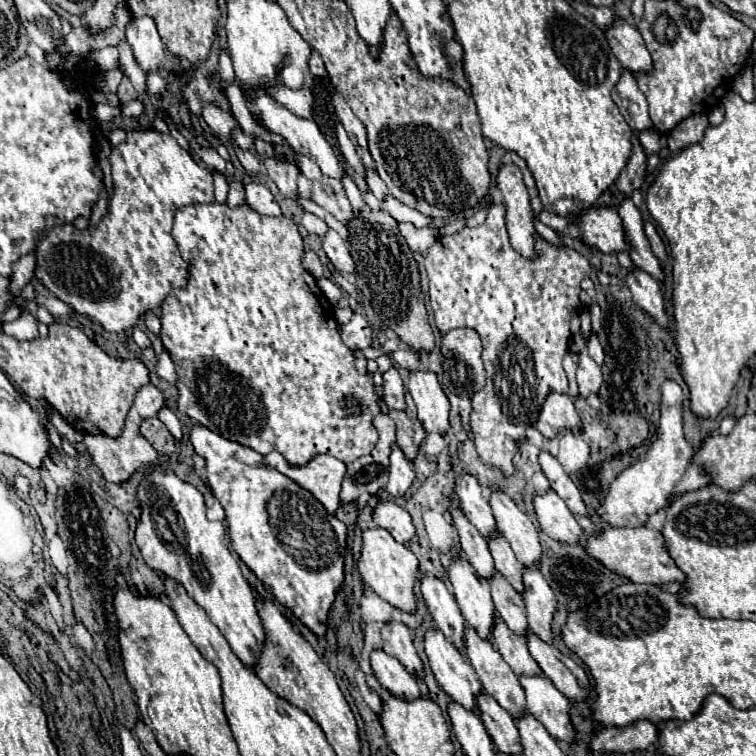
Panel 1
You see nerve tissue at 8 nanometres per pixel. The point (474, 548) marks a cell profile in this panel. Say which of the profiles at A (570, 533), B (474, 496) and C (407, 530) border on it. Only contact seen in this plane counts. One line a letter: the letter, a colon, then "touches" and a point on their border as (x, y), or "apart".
A: apart
B: touches (472, 523)
C: apart

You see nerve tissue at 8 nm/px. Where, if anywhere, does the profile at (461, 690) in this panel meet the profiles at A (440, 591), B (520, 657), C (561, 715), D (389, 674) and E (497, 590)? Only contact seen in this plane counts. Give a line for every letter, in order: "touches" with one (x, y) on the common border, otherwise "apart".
A: touches (448, 639)
B: apart
C: apart
D: apart
E: apart

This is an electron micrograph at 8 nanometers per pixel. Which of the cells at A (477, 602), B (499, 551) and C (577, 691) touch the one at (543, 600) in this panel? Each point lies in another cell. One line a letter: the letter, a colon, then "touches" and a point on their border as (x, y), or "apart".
A: apart
B: touches (521, 580)
C: touches (539, 637)

